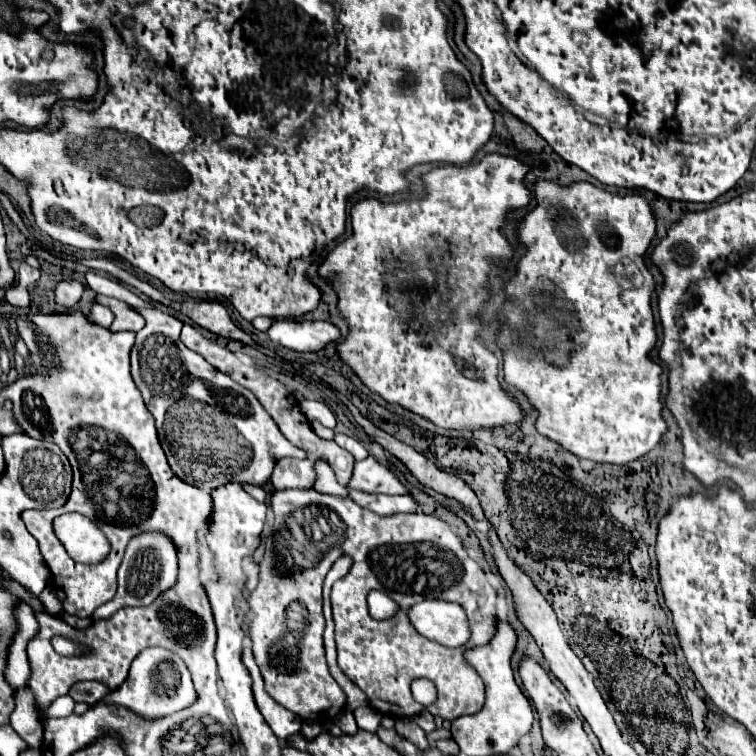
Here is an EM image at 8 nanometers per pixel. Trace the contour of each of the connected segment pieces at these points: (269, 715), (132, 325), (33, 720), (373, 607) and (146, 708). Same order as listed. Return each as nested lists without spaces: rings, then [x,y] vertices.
[[[249,638],[243,640],[243,662],[253,678],[253,694],[255,694],[257,708],[261,710],[261,714],[263,714],[265,722],[269,724],[269,728],[273,730],[273,734],[281,740],[285,740],[291,734],[297,734],[301,730],[301,718],[297,714],[291,714],[287,708],[281,708],[281,704],[275,702],[269,696],[269,692],[265,690],[265,680],[261,676],[257,662],[255,662]]]
[[[95,296],[95,300],[103,306],[107,306],[113,314],[115,314],[115,320],[111,324],[111,330],[113,332],[121,332],[121,330],[133,330],[136,332],[136,313],[129,308],[125,302],[121,300],[113,300],[113,298],[107,298],[107,296]]]
[[[29,688],[17,690],[15,710],[11,714],[11,726],[29,744],[29,748],[41,746],[41,742],[43,742],[43,738],[41,738],[41,734],[43,734],[41,712],[35,708],[33,694],[29,692]]]
[[[371,590],[367,602],[369,602],[371,616],[377,618],[377,620],[391,618],[397,612],[397,604],[389,596],[385,596],[381,590]]]
[[[147,648],[131,664],[127,680],[105,696],[101,704],[123,706],[143,720],[159,720],[189,708],[195,702],[195,688],[183,660],[165,648]]]

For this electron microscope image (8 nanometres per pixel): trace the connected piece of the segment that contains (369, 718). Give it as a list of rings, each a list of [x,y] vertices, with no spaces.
[[[361,706],[353,714],[355,714],[355,720],[357,720],[359,728],[365,728],[369,732],[375,732],[379,728],[381,718],[383,718],[383,714],[373,706]]]

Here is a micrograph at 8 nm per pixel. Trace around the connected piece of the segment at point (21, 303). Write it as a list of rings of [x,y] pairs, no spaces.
[[[17,283],[17,286],[13,286],[13,288],[9,288],[9,290],[7,290],[5,298],[7,298],[7,302],[9,302],[9,304],[19,306],[19,308],[25,308],[25,306],[30,305],[31,301],[28,296],[29,294],[25,292],[25,290],[21,290],[19,287],[26,289],[23,284]]]

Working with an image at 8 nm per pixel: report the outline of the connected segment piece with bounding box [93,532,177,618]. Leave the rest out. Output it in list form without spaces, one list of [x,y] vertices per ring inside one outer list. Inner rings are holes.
[[[147,532],[147,534],[135,536],[129,542],[125,558],[117,572],[117,580],[119,580],[117,594],[113,596],[113,600],[109,600],[101,608],[97,608],[93,618],[109,618],[113,612],[117,612],[123,606],[151,604],[161,592],[171,588],[177,580],[177,556],[175,554],[177,554],[177,550],[175,550],[173,542],[161,532]]]

